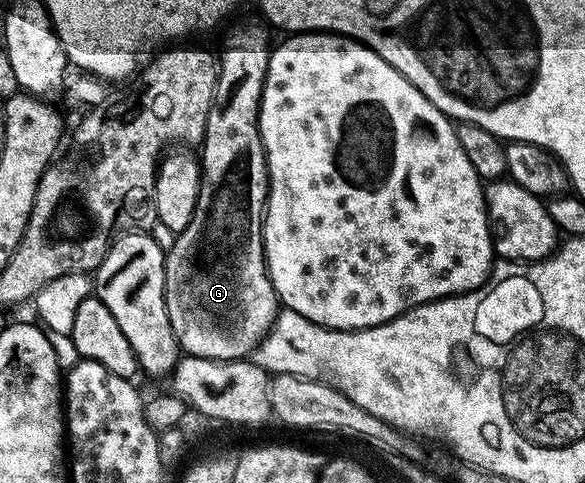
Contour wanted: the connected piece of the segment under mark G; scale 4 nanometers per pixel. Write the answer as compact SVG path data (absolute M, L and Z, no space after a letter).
M260 18L245 19L242 23L228 24L229 32L221 43L221 55L219 51L219 66L217 69L217 84L213 90L213 100L207 113L207 125L205 126L205 138L199 147L199 162L201 165L201 188L199 197L195 201L195 213L187 225L187 229L176 232L173 244L168 244L165 253L165 304L167 305L167 317L171 321L171 329L177 338L178 348L185 355L194 355L204 359L244 359L257 348L261 338L269 332L269 326L276 319L279 310L279 300L275 289L269 280L267 265L265 264L265 250L263 249L263 237L261 236L261 220L265 218L265 198L269 195L269 170L265 164L265 150L261 144L261 134L257 128L257 109L261 103L263 81L269 64L270 28Z

